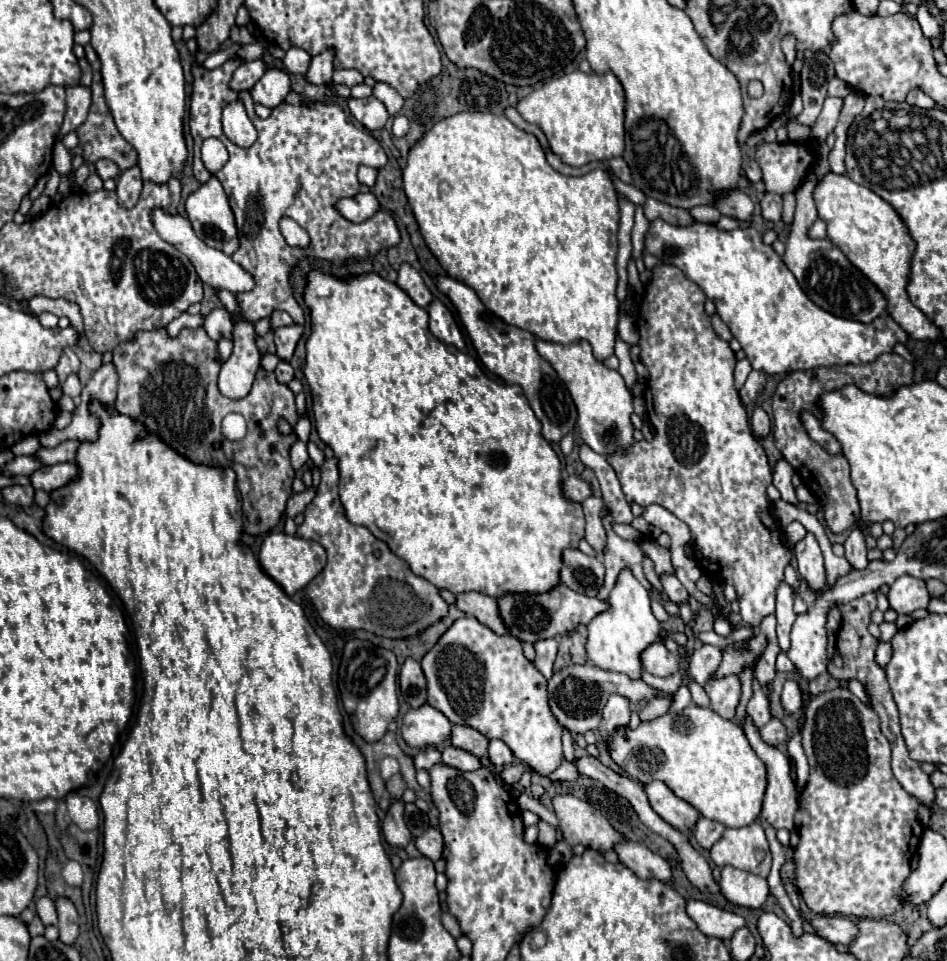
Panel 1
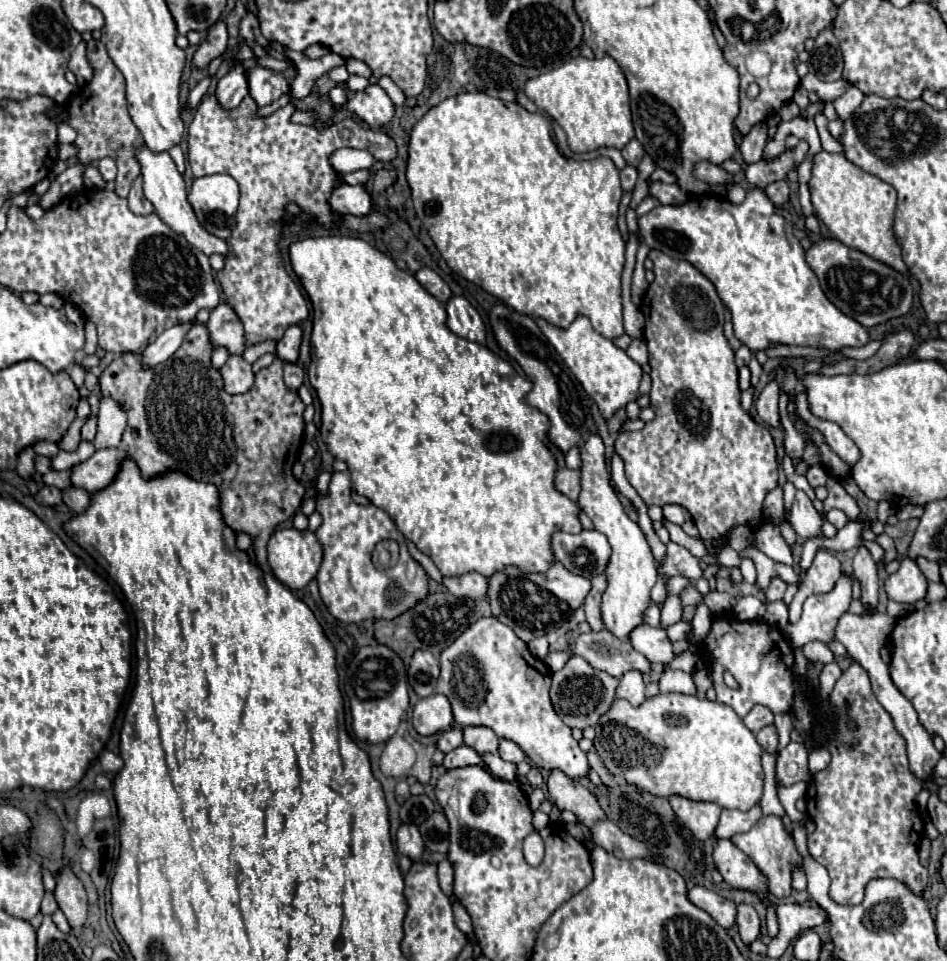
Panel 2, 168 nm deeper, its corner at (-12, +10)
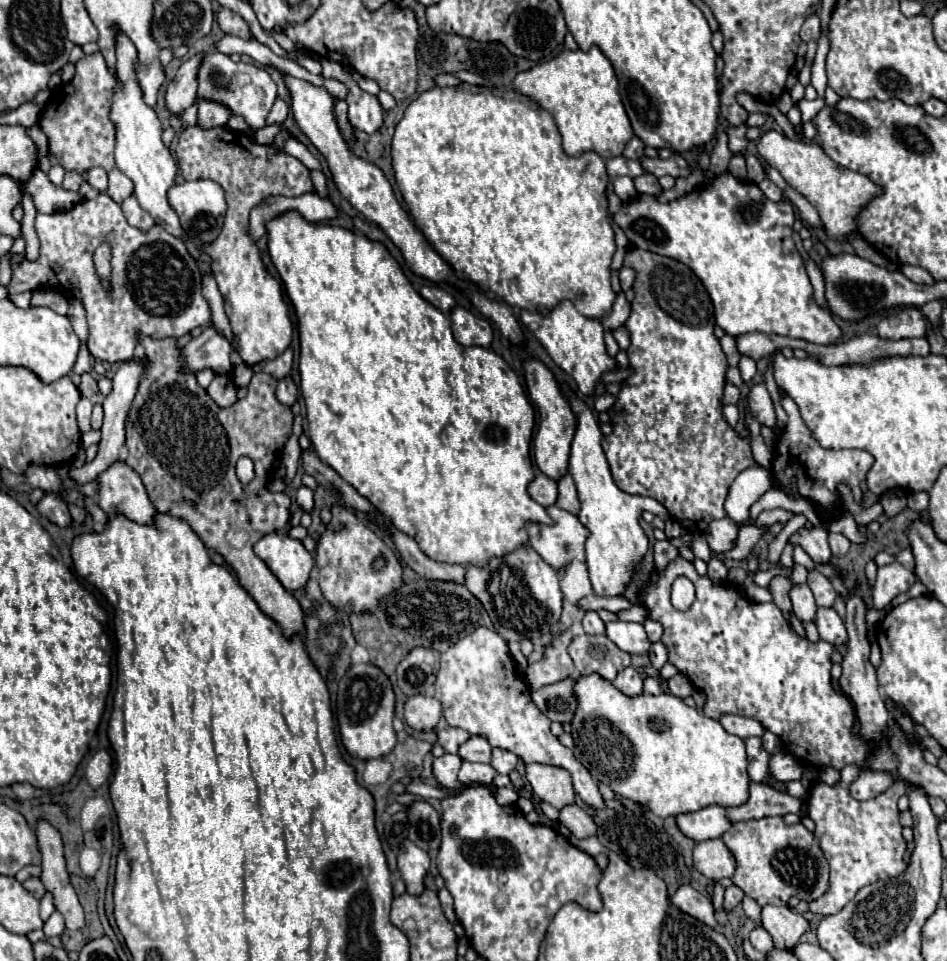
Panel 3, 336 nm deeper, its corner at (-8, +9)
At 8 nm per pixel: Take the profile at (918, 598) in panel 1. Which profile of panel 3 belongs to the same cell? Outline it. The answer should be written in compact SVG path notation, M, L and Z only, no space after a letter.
M898 561L884 565L878 569L878 577L874 583L874 607L882 609L886 605L890 605L890 601L900 595L910 591L910 587L916 583L916 575L912 571L908 571L904 565L900 565Z

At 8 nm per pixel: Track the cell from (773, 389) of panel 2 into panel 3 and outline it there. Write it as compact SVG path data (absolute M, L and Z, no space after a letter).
M758 383L750 389L750 411L752 411L752 417L760 423L760 425L766 425L770 427L772 431L780 433L778 431L778 425L776 425L776 413L774 413L774 405L772 405L772 397L766 389L764 383Z

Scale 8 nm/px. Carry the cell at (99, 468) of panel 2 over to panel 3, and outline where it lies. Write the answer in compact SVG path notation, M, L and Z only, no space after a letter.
M124 461L112 463L96 477L98 505L106 513L122 513L136 523L152 523L156 509L152 507L144 483Z

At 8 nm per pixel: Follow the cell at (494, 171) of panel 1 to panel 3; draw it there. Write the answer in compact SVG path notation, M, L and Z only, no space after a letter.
M462 83L458 87L434 87L430 91L424 91L416 101L408 105L404 111L402 121L396 125L396 133L392 139L392 167L396 173L396 185L410 209L410 215L416 223L416 227L424 233L432 249L464 279L476 283L482 291L488 291L508 303L510 307L536 311L538 315L548 315L552 307L560 305L564 299L572 301L574 307L590 319L602 321L610 315L616 293L610 285L610 263L616 251L614 243L614 231L608 219L608 171L606 163L600 155L594 151L588 151L580 157L570 157L562 151L560 145L560 133L556 129L556 123L548 111L544 111L536 101L518 95L514 91L504 89L486 89Z

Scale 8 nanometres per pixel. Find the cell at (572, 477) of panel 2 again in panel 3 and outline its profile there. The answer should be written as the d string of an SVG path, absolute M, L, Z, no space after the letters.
M536 473L536 479L530 483L528 491L530 491L532 499L536 499L540 505L550 507L558 499L558 481L548 479L548 475L544 475L544 473Z

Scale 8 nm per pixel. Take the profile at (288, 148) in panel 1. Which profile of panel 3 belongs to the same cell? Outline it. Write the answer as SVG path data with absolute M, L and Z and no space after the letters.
M196 123L180 131L180 141L176 147L176 159L186 181L212 179L226 191L228 211L222 233L214 243L204 247L204 251L212 257L212 275L224 297L224 309L234 333L232 347L238 351L246 365L278 357L290 345L294 333L290 305L284 299L282 285L276 279L268 277L256 241L248 235L250 211L252 207L258 207L266 197L300 197L314 191L310 169L304 167L296 157L274 149L274 145L282 147L286 141L286 131L278 133L272 143L260 145L248 133L232 131L228 127L204 129Z

